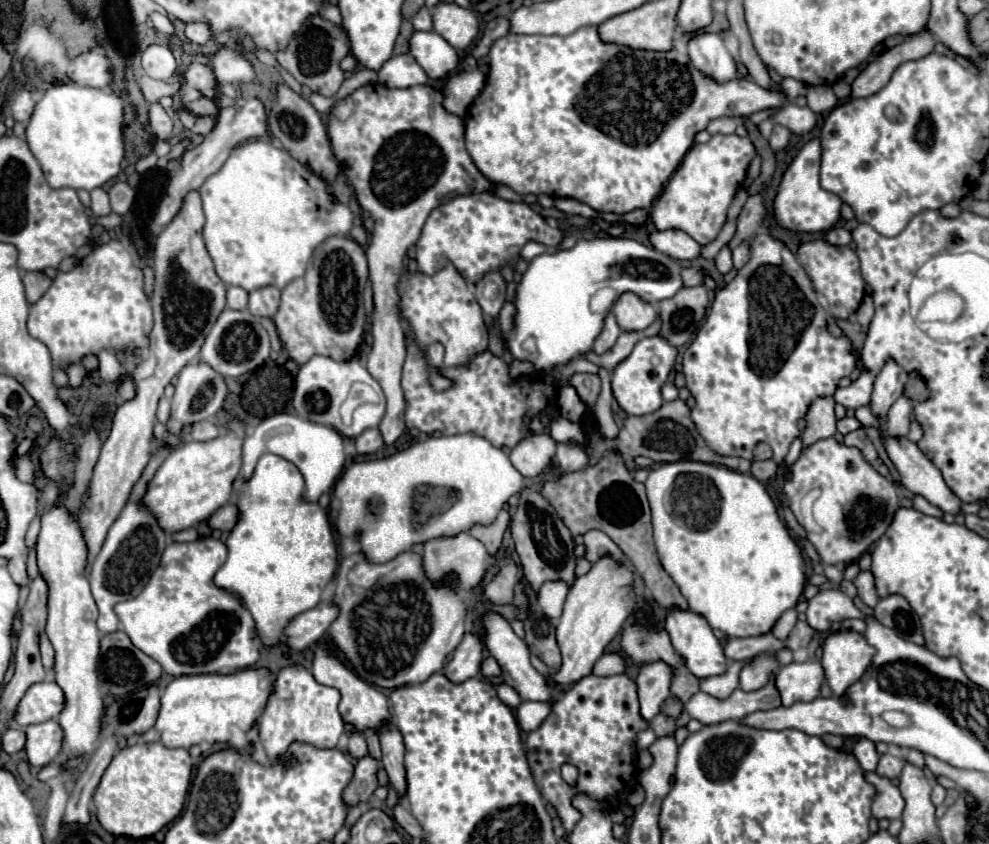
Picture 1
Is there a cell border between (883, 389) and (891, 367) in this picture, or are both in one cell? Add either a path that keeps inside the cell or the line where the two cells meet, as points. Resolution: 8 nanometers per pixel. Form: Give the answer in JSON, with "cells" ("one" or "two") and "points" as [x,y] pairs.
{"cells":"one","points":[[880,388]]}

